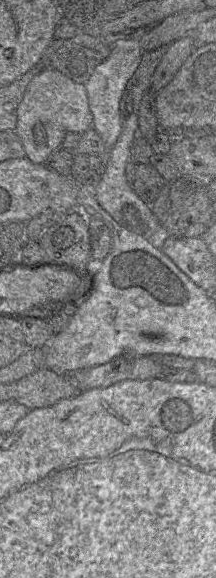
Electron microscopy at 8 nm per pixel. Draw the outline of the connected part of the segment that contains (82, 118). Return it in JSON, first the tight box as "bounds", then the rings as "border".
{"bounds":[16,69,93,165],"border":[[[42,69],[28,84],[17,111],[16,133],[22,141],[26,157],[45,165],[52,153],[62,146],[67,134],[84,133],[92,128],[93,115],[85,85],[79,84],[54,69]]]}

